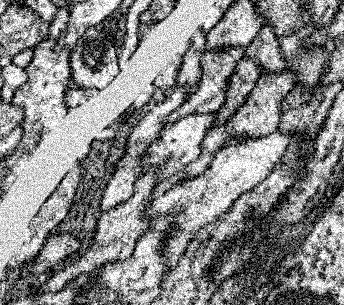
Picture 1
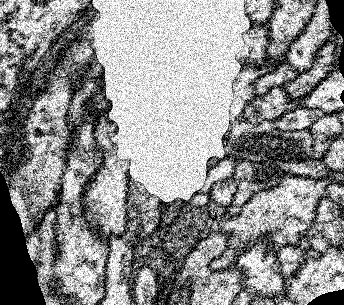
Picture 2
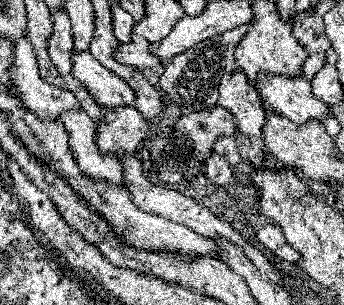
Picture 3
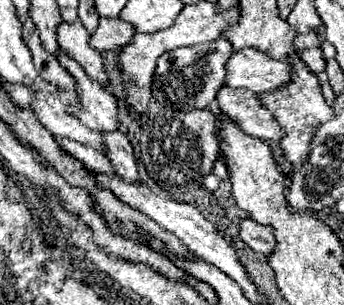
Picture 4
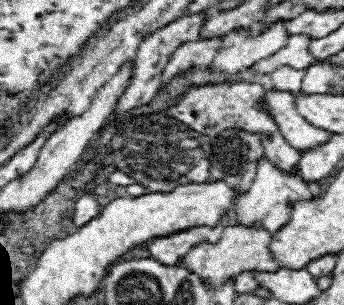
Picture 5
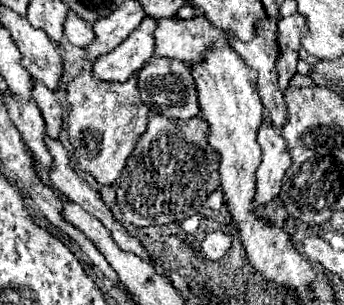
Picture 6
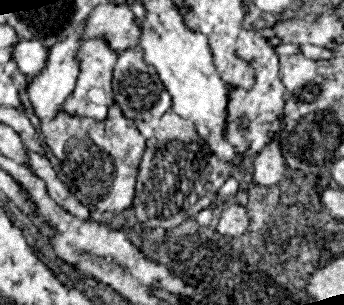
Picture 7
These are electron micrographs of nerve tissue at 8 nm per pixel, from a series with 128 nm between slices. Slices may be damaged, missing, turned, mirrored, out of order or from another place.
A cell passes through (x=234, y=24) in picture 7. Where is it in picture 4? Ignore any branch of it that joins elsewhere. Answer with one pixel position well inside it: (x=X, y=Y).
(x=301, y=106)

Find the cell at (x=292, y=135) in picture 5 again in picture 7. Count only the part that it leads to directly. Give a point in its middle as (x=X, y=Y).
(x=93, y=94)

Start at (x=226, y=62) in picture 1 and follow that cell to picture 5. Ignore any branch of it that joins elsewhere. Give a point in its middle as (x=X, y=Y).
(x=322, y=48)

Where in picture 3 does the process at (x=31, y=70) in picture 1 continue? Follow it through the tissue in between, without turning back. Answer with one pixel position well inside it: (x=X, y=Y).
(x=269, y=45)

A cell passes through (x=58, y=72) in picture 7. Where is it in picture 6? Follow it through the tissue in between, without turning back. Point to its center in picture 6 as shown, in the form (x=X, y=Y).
(x=107, y=33)

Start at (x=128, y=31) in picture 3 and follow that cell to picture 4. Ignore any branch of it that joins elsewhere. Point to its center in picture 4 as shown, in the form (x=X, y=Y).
(x=108, y=1)

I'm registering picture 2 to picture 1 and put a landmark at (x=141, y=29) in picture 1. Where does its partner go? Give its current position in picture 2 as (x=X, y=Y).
(x=282, y=125)

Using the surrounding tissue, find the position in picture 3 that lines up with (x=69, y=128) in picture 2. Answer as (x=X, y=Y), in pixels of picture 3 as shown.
(x=99, y=234)

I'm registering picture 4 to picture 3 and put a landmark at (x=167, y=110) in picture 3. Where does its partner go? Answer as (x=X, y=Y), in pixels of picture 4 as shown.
(x=161, y=107)

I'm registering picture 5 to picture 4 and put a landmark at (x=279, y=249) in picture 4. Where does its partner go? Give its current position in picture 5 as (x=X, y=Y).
(x=78, y=255)

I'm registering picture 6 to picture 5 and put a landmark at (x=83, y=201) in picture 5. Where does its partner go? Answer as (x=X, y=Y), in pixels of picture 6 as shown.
(x=220, y=246)

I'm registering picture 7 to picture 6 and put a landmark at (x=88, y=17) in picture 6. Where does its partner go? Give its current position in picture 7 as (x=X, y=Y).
(x=53, y=40)

